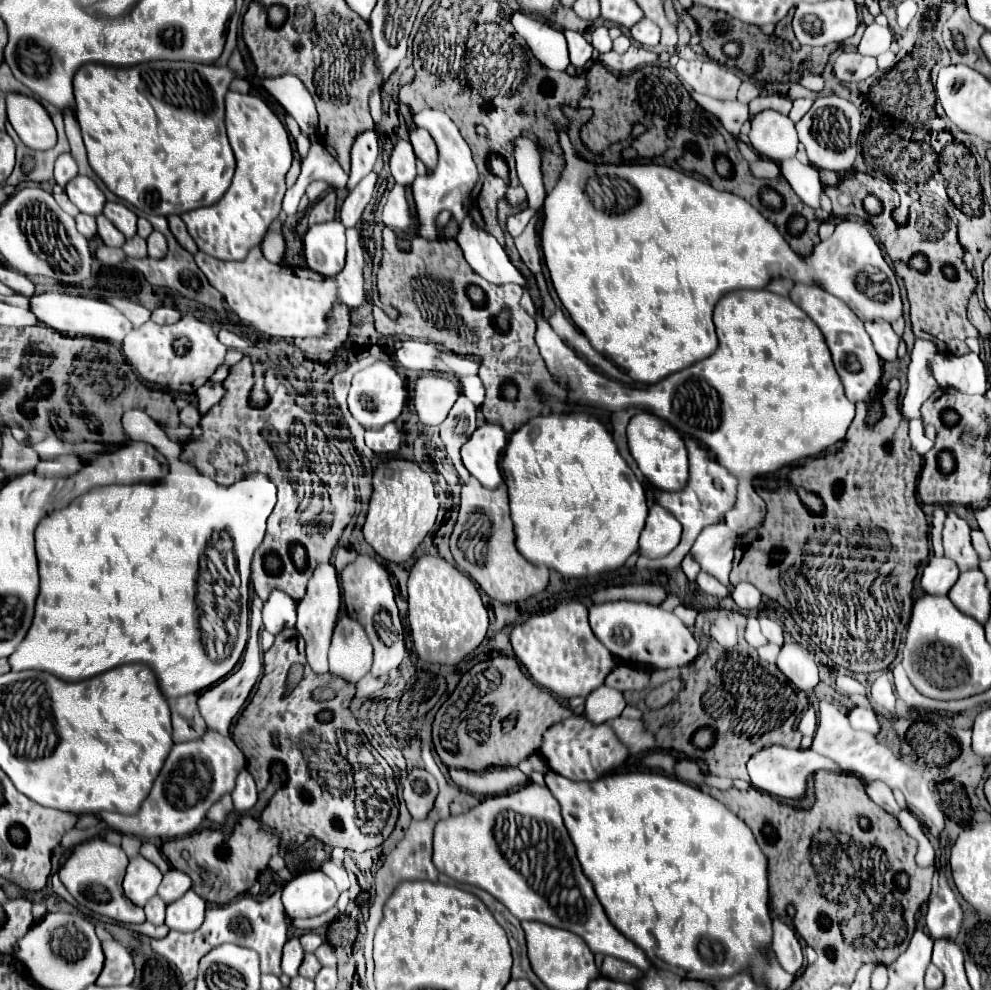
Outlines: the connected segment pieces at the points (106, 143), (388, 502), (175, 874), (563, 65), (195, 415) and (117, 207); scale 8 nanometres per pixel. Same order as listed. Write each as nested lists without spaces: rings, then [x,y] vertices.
[[[149,61],[133,67],[81,65],[73,77],[73,89],[89,165],[117,197],[143,213],[181,215],[217,203],[229,189],[235,171],[235,157],[223,121],[223,99],[235,77],[237,73],[229,67],[189,61]]]
[[[387,459],[373,471],[373,495],[363,525],[365,541],[391,563],[405,563],[435,525],[437,497],[431,477],[413,461]]]
[[[169,869],[167,875],[163,875],[163,881],[159,885],[157,895],[165,901],[171,903],[175,899],[179,899],[187,889],[191,889],[191,879],[187,873],[179,871],[179,869]]]
[[[513,13],[511,15],[511,25],[515,31],[525,39],[529,45],[531,53],[537,57],[537,61],[551,69],[551,71],[565,71],[569,65],[569,53],[567,53],[567,43],[565,35],[537,19],[531,19],[525,13]]]
[[[187,405],[187,407],[181,411],[181,423],[187,425],[187,427],[195,427],[195,425],[199,423],[199,411],[197,411],[197,407]]]
[[[105,203],[103,215],[125,235],[133,237],[137,233],[137,215],[121,203]]]

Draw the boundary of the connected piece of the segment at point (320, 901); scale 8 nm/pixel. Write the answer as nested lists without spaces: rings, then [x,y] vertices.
[[[309,869],[285,883],[281,901],[287,917],[307,919],[329,911],[335,905],[337,897],[339,891],[335,889],[333,879],[329,879],[319,869]]]

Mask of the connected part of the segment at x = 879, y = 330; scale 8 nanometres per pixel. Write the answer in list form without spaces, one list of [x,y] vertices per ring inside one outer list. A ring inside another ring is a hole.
[[[867,321],[865,329],[873,341],[877,355],[883,361],[895,361],[897,359],[897,345],[901,339],[895,335],[891,325],[887,321]]]

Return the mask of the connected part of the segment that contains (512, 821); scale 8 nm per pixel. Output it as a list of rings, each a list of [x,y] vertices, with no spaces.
[[[527,783],[519,791],[487,797],[473,809],[461,815],[451,815],[441,819],[433,829],[433,863],[435,867],[453,877],[459,883],[469,883],[485,889],[497,901],[501,901],[519,921],[541,921],[551,927],[567,929],[581,935],[593,953],[611,955],[623,959],[643,973],[651,967],[647,955],[635,945],[629,943],[607,919],[591,881],[583,875],[581,865],[575,855],[575,847],[567,835],[567,829],[561,819],[559,803],[547,787],[537,783]]]

